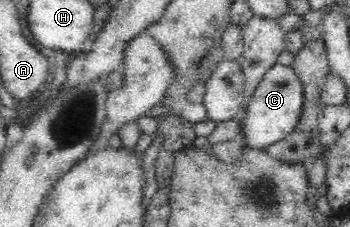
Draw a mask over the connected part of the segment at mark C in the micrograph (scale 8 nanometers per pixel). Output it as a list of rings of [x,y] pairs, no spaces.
[[[274,64],[264,74],[262,81],[259,81],[258,87],[254,89],[254,95],[250,97],[250,103],[246,105],[246,111],[243,111],[240,127],[246,148],[264,150],[292,133],[300,121],[302,105],[304,86],[298,74],[294,72],[292,66]]]

